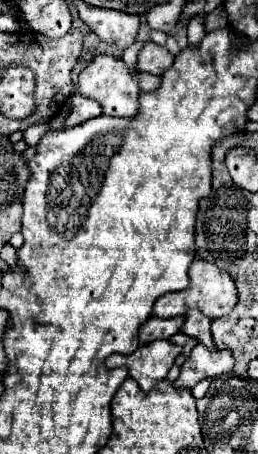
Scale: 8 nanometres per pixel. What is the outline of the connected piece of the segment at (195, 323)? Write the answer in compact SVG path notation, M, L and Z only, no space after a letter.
M201 311L185 313L185 323L181 327L181 333L201 341L209 349L215 349L213 339L211 339L211 319L207 319Z

